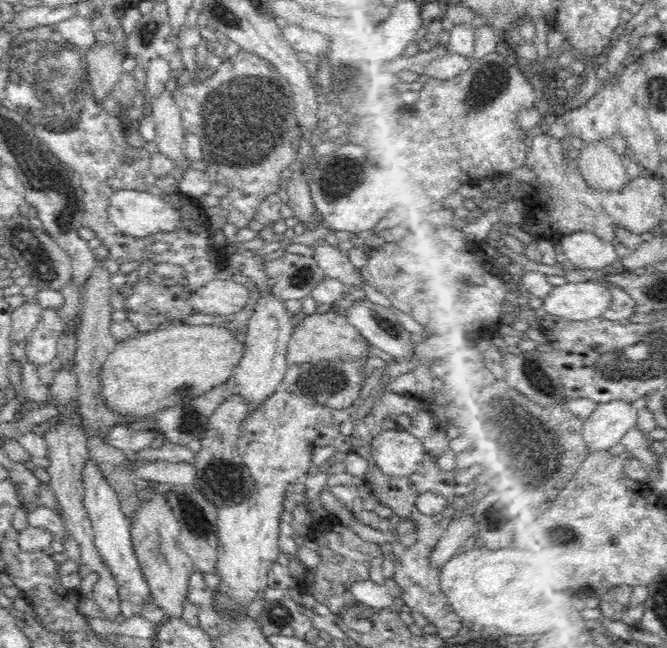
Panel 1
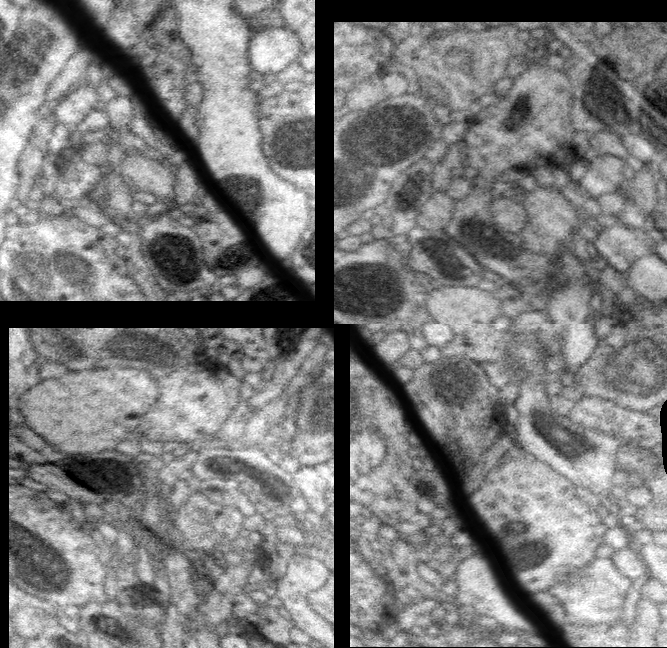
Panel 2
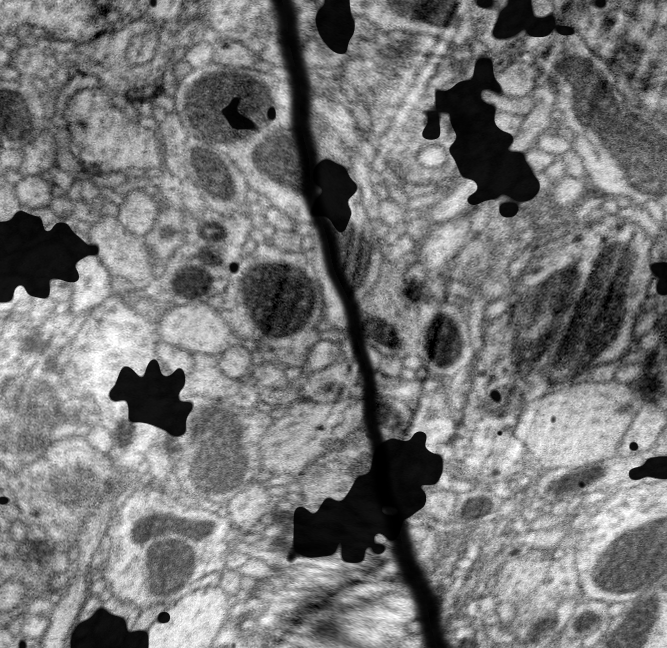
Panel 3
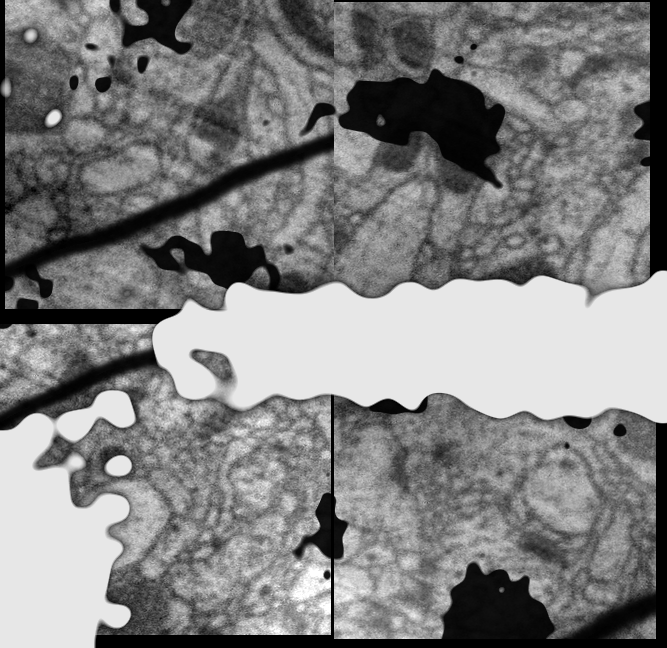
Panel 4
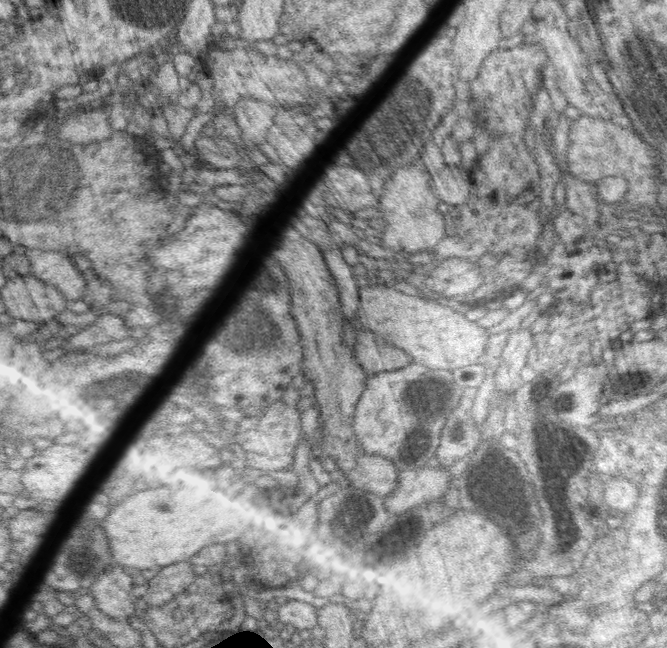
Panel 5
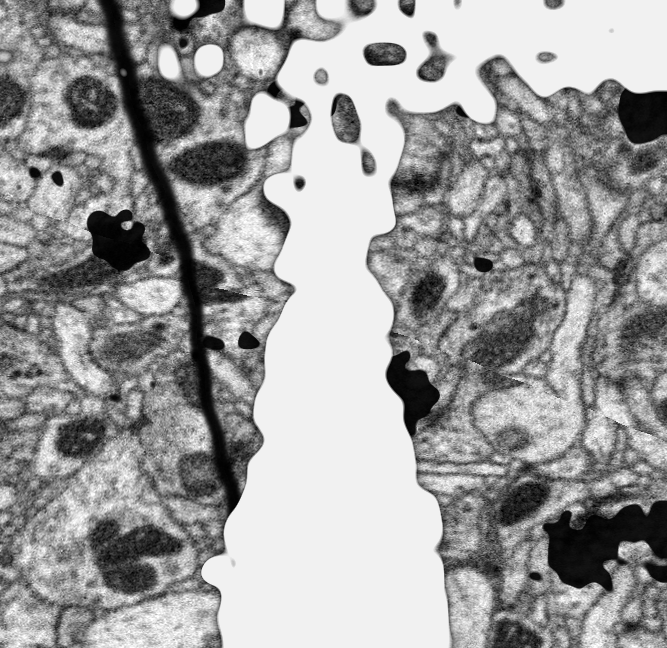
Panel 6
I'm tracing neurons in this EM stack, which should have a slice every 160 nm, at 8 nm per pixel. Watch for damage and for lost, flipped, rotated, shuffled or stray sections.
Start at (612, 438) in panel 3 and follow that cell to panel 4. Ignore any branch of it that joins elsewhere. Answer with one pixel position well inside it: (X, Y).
(91, 276)

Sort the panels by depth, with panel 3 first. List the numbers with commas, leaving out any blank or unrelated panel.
3, 2, 6, 1, 4, 5

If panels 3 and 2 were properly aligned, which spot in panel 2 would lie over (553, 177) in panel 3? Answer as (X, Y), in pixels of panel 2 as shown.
(61, 158)

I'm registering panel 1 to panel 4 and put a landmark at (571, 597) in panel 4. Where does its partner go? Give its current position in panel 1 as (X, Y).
(362, 282)

